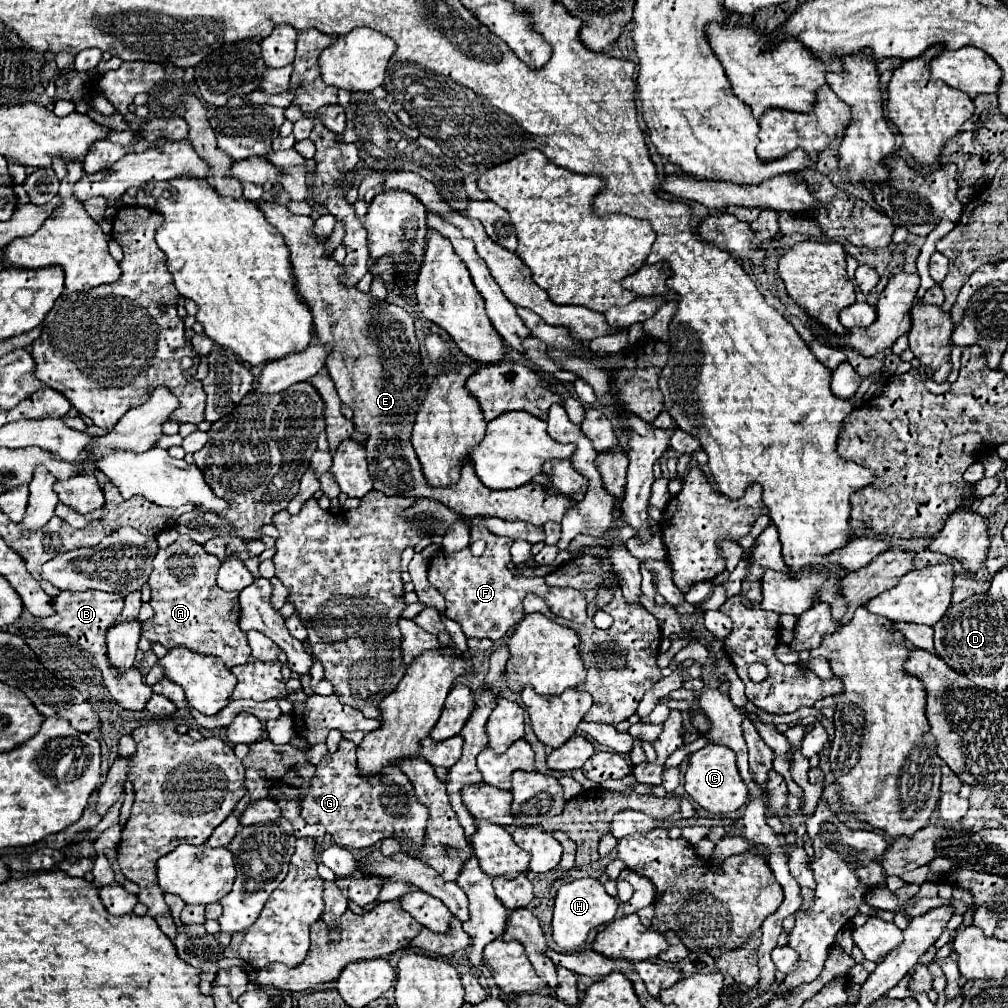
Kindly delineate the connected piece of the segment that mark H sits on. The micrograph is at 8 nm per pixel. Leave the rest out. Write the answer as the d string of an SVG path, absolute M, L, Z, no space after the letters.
M581 878L581 880L573 880L569 884L563 884L557 890L557 898L555 898L555 912L553 912L553 940L559 946L559 950L563 952L577 952L585 946L587 936L591 932L591 928L609 924L615 918L617 912L617 900L613 896L609 896L603 888L603 884L595 878Z

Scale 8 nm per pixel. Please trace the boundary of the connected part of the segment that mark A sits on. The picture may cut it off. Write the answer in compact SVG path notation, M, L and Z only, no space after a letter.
M179 536L171 546L157 552L153 558L153 572L149 576L151 586L151 608L155 616L143 622L143 638L149 642L159 642L165 648L171 646L197 646L201 654L213 654L223 658L227 668L237 664L247 664L251 650L247 646L247 632L239 628L239 592L225 592L217 586L217 570L219 558L205 552L205 548L193 542L189 536Z

